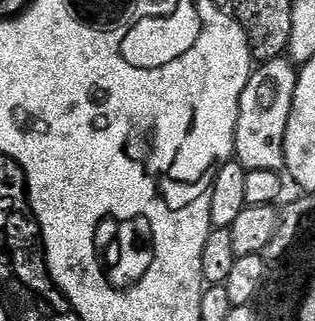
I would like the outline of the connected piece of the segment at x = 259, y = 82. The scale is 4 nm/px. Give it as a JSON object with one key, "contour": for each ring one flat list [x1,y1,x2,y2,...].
{"contour":[[286,57,263,62,252,74,241,94,237,115,237,133,234,147,235,158,247,172,272,170,281,172,285,168,284,137,288,117,294,105,298,71]]}

